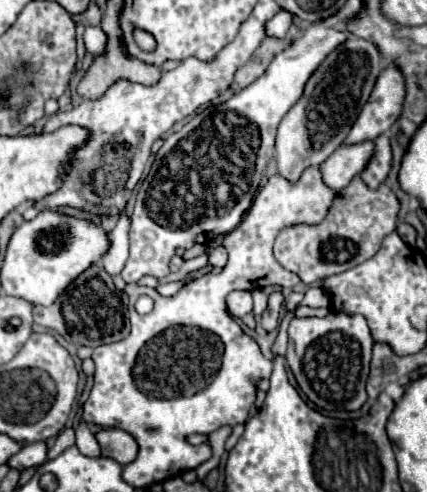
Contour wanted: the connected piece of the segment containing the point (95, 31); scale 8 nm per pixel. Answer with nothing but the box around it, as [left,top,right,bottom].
[83,26,107,56]

